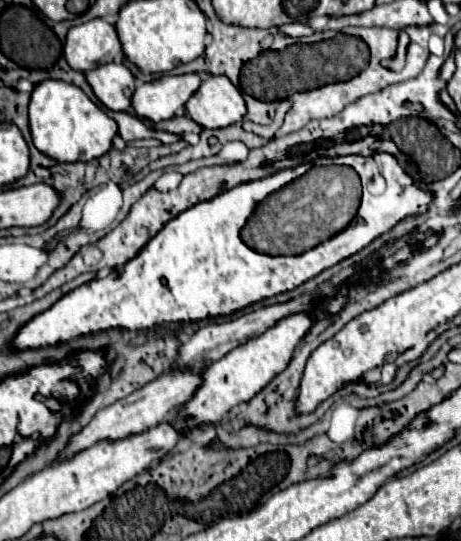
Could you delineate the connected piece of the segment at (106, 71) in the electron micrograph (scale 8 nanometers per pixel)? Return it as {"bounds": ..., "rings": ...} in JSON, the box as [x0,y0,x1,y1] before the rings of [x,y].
{"bounds":[85,64,135,110],"rings":[[[103,64],[95,70],[85,74],[87,82],[91,84],[95,96],[109,108],[109,110],[129,110],[133,92],[135,92],[135,76],[125,64]]]}

